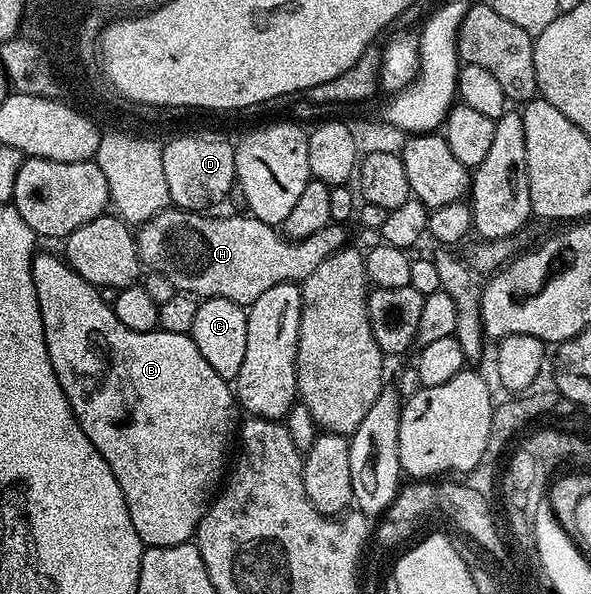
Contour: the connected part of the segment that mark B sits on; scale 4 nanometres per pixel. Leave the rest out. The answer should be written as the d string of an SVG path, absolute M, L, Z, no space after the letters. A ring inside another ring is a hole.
M58 258L54 264L54 284L36 283L36 294L52 370L84 434L88 434L92 446L100 450L104 462L116 474L136 534L140 534L146 548L193 541L202 515L227 471L226 451L230 448L230 439L236 436L236 396L231 385L208 366L190 335L128 330L116 318L108 300L102 297L105 295L80 278L65 259Z

